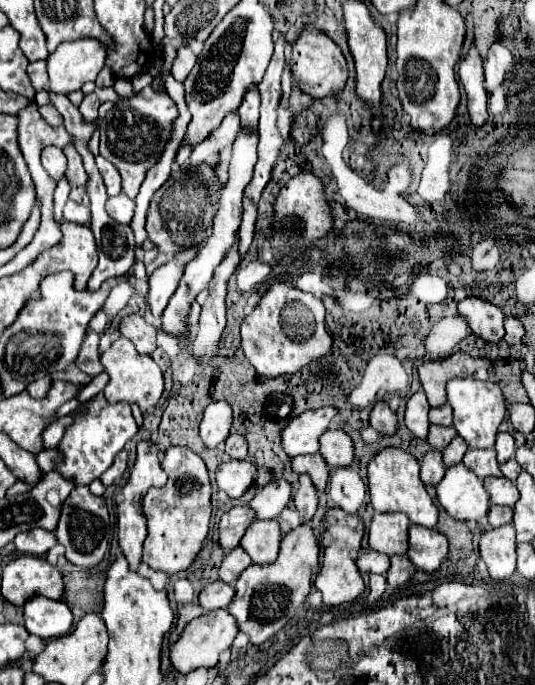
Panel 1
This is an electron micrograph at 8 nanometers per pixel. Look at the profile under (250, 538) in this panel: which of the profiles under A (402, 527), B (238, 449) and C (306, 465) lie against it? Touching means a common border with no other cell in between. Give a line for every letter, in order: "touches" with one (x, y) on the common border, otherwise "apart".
A: apart
B: apart
C: apart

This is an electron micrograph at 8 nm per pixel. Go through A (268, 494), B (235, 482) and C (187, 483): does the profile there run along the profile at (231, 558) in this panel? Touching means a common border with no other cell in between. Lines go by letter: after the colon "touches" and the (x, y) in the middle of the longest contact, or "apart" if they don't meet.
A: apart
B: apart
C: apart

